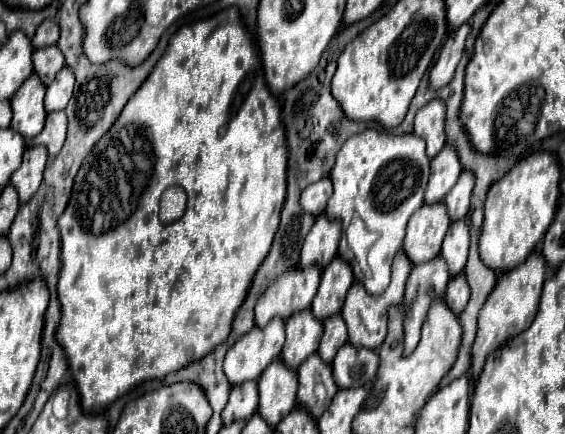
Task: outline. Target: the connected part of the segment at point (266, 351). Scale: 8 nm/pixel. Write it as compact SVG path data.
M279 317L271 319L267 327L251 329L239 337L239 341L227 351L225 373L231 385L241 385L245 381L255 381L263 369L281 353L285 341L285 329Z

